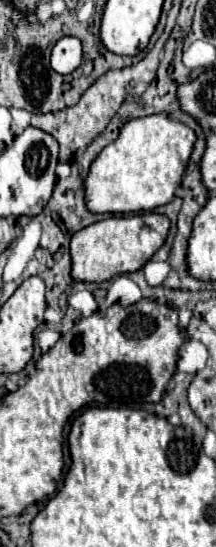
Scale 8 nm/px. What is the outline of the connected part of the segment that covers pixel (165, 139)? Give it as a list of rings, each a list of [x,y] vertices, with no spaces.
[[[152,114],[152,116],[142,116],[142,118],[132,118],[130,122],[124,124],[120,130],[120,136],[116,142],[108,144],[98,158],[90,166],[90,174],[86,178],[86,206],[90,212],[100,212],[100,214],[134,214],[134,212],[146,212],[154,210],[156,206],[172,202],[176,188],[182,182],[186,164],[190,160],[190,154],[196,144],[196,134],[192,128],[186,124],[168,118],[164,114]]]

